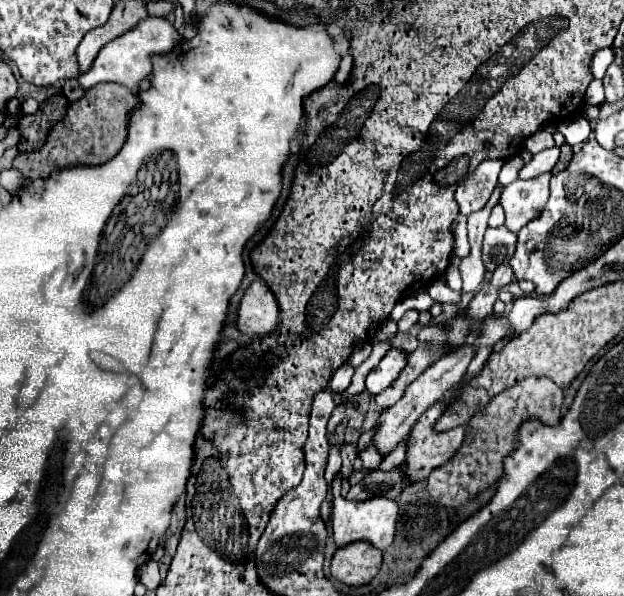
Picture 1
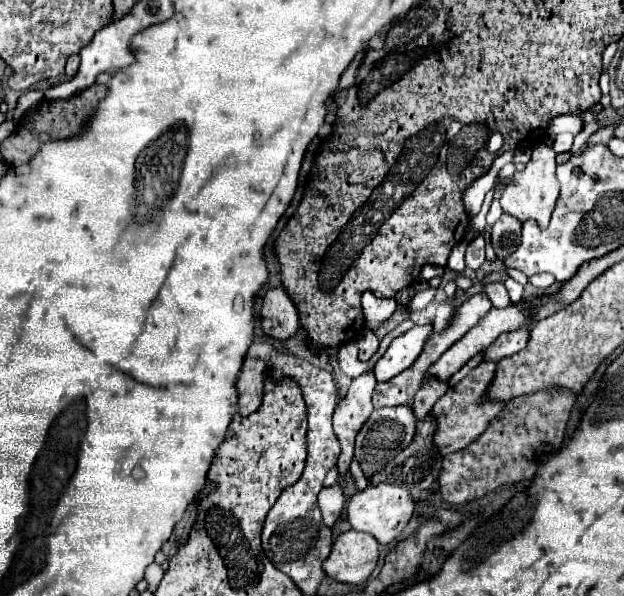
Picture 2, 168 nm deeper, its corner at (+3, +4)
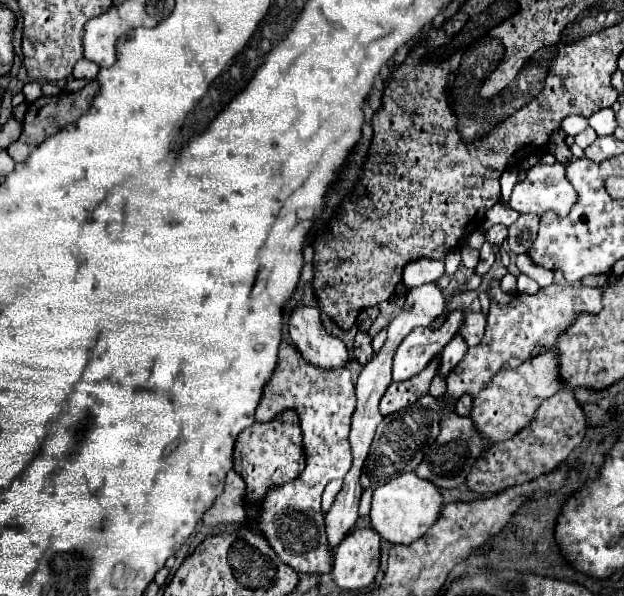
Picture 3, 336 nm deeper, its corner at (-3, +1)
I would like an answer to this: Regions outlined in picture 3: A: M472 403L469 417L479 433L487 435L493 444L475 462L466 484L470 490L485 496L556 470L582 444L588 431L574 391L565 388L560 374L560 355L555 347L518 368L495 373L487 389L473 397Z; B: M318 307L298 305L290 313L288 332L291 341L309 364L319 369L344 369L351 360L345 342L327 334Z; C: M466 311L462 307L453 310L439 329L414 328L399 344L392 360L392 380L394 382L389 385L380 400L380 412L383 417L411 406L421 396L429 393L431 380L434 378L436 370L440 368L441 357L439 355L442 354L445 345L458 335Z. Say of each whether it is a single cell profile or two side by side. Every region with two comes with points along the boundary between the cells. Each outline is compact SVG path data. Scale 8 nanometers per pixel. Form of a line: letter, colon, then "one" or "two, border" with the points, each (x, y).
A: two, border (564, 388), (544, 400), (526, 426), (508, 439), (493, 444)
B: one
C: two, border (438, 356), (413, 377), (394, 381)

